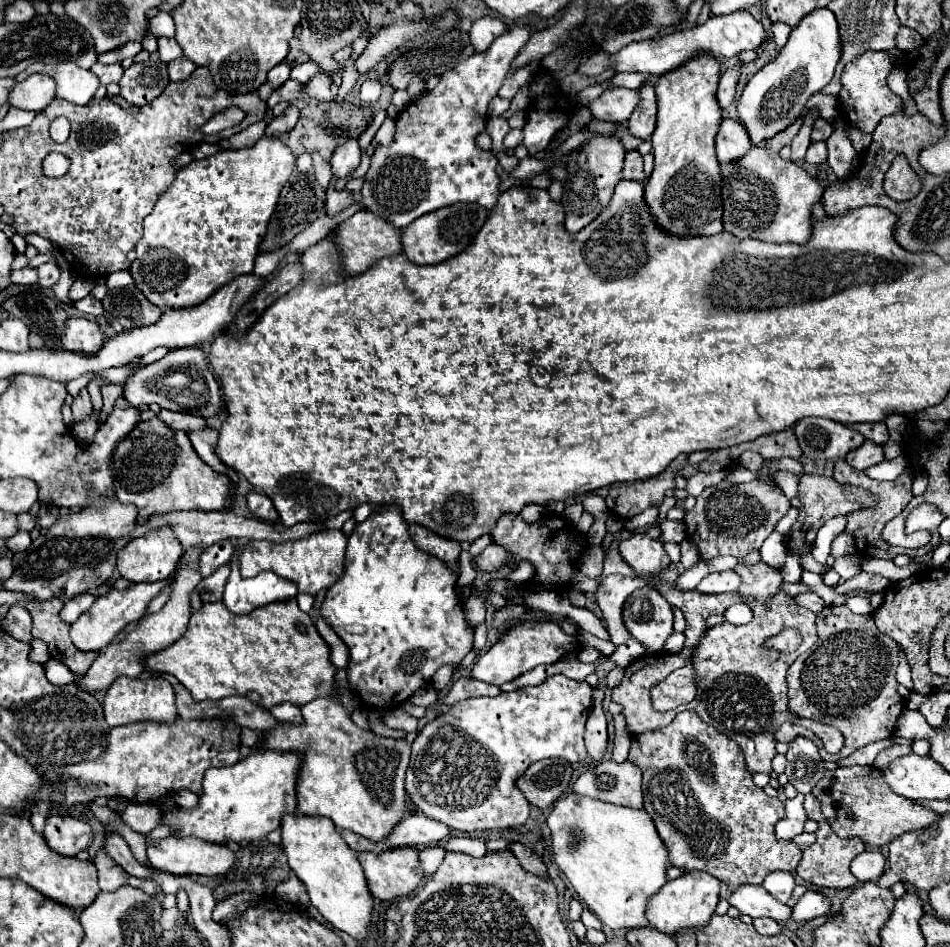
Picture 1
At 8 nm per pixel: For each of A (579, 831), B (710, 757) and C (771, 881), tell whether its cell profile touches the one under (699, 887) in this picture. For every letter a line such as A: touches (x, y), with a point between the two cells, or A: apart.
A: touches (648, 901)
B: touches (704, 871)
C: apart

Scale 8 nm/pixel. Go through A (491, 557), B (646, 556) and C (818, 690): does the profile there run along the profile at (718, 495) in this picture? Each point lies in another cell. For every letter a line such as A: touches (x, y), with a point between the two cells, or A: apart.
A: apart
B: apart
C: apart

